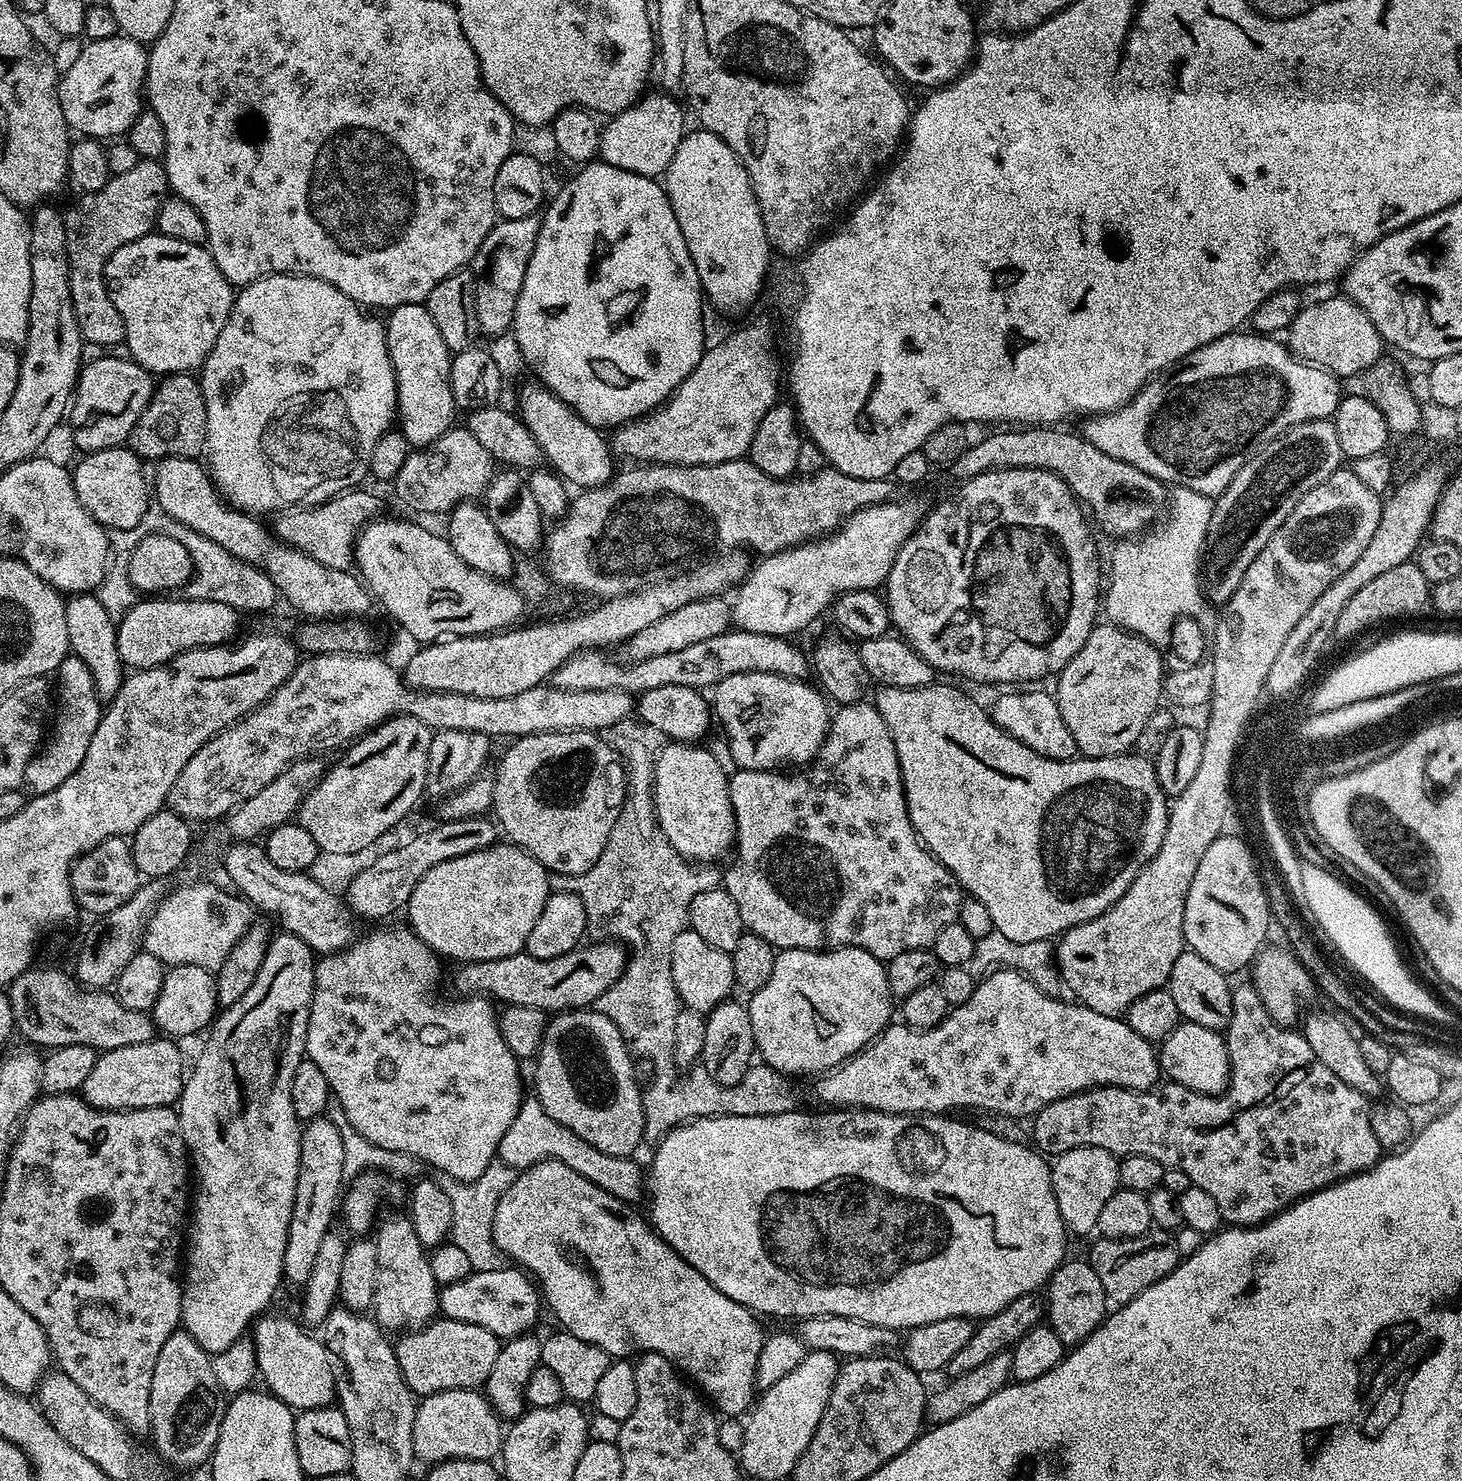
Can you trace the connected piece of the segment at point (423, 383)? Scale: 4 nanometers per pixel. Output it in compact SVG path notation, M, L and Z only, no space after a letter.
M403 304L387 313L386 331L388 333L388 353L392 359L392 369L396 375L396 403L398 405L398 428L406 434L413 449L425 448L433 444L442 434L453 427L452 420L458 415L454 402L454 394L450 386L450 366L453 353L449 352L446 342L442 342L442 334L438 326L434 326L434 318L430 318L424 304Z

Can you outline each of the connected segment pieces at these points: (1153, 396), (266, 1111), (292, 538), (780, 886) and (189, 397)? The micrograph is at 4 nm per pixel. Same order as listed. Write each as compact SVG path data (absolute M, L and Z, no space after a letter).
M1251 330L1227 332L1222 338L1210 342L1198 350L1194 350L1179 366L1173 367L1163 374L1153 376L1122 407L1116 408L1112 412L1087 417L1083 421L1082 435L1091 444L1098 446L1098 450L1102 450L1102 454L1110 454L1110 458L1118 458L1118 462L1130 462L1130 466L1138 466L1138 470L1150 474L1155 480L1159 480L1165 485L1189 488L1198 494L1206 494L1213 498L1221 496L1226 490L1226 486L1230 486L1230 482L1234 482L1234 474L1238 474L1238 470L1242 470L1242 466L1248 461L1251 453L1267 444L1268 441L1277 440L1286 430L1290 430L1294 425L1303 422L1303 420L1327 420L1335 417L1336 408L1340 405L1342 399L1342 391L1340 392L1341 381L1324 368L1318 368L1315 364L1309 364L1301 360L1300 357L1293 356L1281 341L1280 345L1276 340L1279 339L1273 338L1268 334L1257 334Z
M291 934L279 935L273 935L268 941L268 949L262 958L262 970L258 970L254 986L250 986L250 990L246 990L246 994L242 994L242 998L234 1002L234 1006L223 1009L217 1015L207 1033L208 1041L205 1042L196 1065L193 1068L191 1065L187 1073L184 1092L178 1101L180 1129L184 1135L184 1145L188 1148L191 1167L194 1169L194 1207L191 1209L190 1223L186 1228L186 1259L182 1264L184 1296L180 1299L180 1319L183 1331L191 1334L194 1342L198 1342L198 1346L202 1346L202 1350L210 1354L226 1350L226 1346L234 1346L234 1342L253 1327L254 1321L269 1311L268 1303L275 1298L276 1291L284 1280L286 1238L290 1230L290 1214L294 1210L294 1190L298 1186L302 1131L302 1121L294 1114L294 1102L290 1102L290 1082L294 1078L294 1070L298 1070L301 1060L306 1056L306 1026L310 1022L317 957L312 947L302 942L302 938Z
M349 490L325 500L322 504L301 507L281 515L274 524L274 532L291 548L302 550L310 558L322 562L322 566L334 566L334 570L348 570L353 567L356 538L360 529L381 515L380 500L364 490Z
M861 702L837 707L830 720L828 738L820 748L820 755L811 764L789 772L784 770L755 772L749 768L739 770L728 781L728 793L736 815L736 843L734 855L731 857L732 865L729 866L724 880L722 876L722 884L728 889L734 902L738 902L738 914L742 914L745 929L758 934L758 938L766 938L766 942L770 942L773 948L777 950L861 948L874 958L887 962L894 958L894 954L903 954L906 950L931 948L932 943L938 938L938 933L944 927L957 923L962 889L952 871L924 847L920 835L916 833L910 822L898 762L898 750L894 750L894 738L875 703Z
M178 372L168 374L155 385L152 401L142 410L142 418L134 426L130 437L130 447L145 461L159 462L167 456L187 456L196 458L205 451L206 402L200 381L195 375Z

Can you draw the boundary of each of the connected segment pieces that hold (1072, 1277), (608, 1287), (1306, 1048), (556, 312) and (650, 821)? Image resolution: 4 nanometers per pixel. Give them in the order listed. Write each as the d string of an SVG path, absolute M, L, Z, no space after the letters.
M1068 1258L1059 1264L1047 1282L1047 1292L1046 1323L1054 1330L1054 1334L1058 1334L1058 1338L1062 1338L1065 1346L1075 1346L1085 1340L1095 1328L1100 1327L1110 1308L1106 1290L1102 1290L1102 1282L1098 1282L1098 1274L1094 1274L1084 1258Z
M543 1160L532 1168L523 1169L523 1171L517 1175L514 1183L500 1195L500 1201L492 1215L492 1237L497 1246L500 1247L501 1253L503 1253L507 1259L508 1256L512 1259L509 1261L515 1262L521 1269L531 1273L535 1283L538 1285L539 1291L542 1293L542 1300L546 1305L547 1311L549 1308L549 1310L556 1315L556 1320L560 1323L557 1325L559 1325L563 1331L574 1334L574 1338L582 1338L582 1342L590 1342L594 1346L606 1350L609 1357L612 1358L627 1357L629 1355L627 1352L636 1352L635 1354L657 1352L658 1354L662 1354L668 1361L675 1364L677 1369L679 1369L679 1371L683 1373L717 1409L720 1407L721 1410L724 1411L723 1415L725 1417L736 1418L741 1414L747 1413L754 1404L758 1354L762 1354L762 1346L764 1345L766 1335L765 1329L760 1329L759 1322L761 1323L761 1321L757 1319L751 1308L734 1302L734 1298L726 1298L726 1294L722 1294L722 1290L718 1290L706 1277L702 1274L698 1274L698 1270L694 1270L694 1266L690 1266L686 1263L683 1258L656 1233L651 1223L649 1223L641 1213L640 1217L639 1214L635 1212L636 1210L635 1207L625 1204L624 1201L618 1198L614 1198L609 1192L602 1190L594 1182L582 1178L582 1174L576 1173L575 1170L570 1170L570 1166L566 1166L560 1160Z
M1250 982L1236 984L1232 989L1232 1020L1226 1029L1228 1042L1228 1060L1232 1064L1232 1072L1228 1075L1228 1089L1218 1096L1207 1096L1201 1092L1190 1090L1181 1084L1171 1082L1157 1083L1154 1088L1137 1090L1134 1088L1110 1088L1101 1086L1090 1088L1087 1092L1075 1092L1073 1096L1067 1096L1061 1100L1055 1100L1050 1106L1046 1106L1041 1112L1037 1112L1032 1124L1032 1136L1035 1147L1041 1153L1059 1154L1075 1148L1101 1148L1112 1153L1117 1158L1133 1156L1134 1154L1146 1154L1146 1158L1154 1158L1154 1162L1163 1164L1165 1168L1177 1168L1183 1170L1186 1178L1190 1178L1193 1188L1206 1190L1206 1194L1214 1197L1218 1202L1220 1219L1228 1226L1251 1226L1260 1224L1263 1220L1269 1220L1277 1212L1290 1207L1295 1200L1308 1196L1318 1188L1325 1188L1338 1180L1345 1180L1348 1176L1354 1176L1357 1172L1365 1172L1373 1168L1377 1160L1381 1159L1382 1149L1378 1138L1374 1138L1374 1130L1370 1126L1370 1100L1363 1096L1354 1086L1346 1086L1338 1074L1334 1074L1324 1063L1318 1059L1318 1054L1310 1050L1310 1042L1299 1031L1280 1024L1266 1010L1258 990Z
M589 162L577 172L580 173L573 180L568 180L561 186L560 193L552 200L552 205L550 200L543 209L540 233L530 262L526 266L526 278L522 282L522 294L518 294L518 306L514 310L511 331L521 348L523 363L528 368L532 367L532 372L536 375L533 377L539 383L550 389L558 398L562 398L562 402L571 406L587 424L592 424L601 430L615 430L621 424L626 424L629 420L639 420L640 417L661 407L675 392L676 387L696 369L706 351L706 343L704 344L706 297L704 289L700 287L694 258L690 258L686 238L682 238L682 226L678 226L678 218L674 218L670 198L659 179L634 174L630 170L618 170L618 166L610 166L603 162Z
M629 718L622 722L614 722L614 726L605 728L603 733L604 741L610 745L612 749L620 756L620 759L624 762L624 775L626 777L626 795L624 797L624 805L622 810L618 814L618 822L614 822L614 830L610 830L610 838L606 842L606 846L602 850L602 854L598 854L598 862L594 862L594 866L590 866L590 870L586 870L582 874L577 876L571 876L570 874L556 874L551 877L550 888L552 892L572 892L578 898L582 898L582 906L586 906L586 914L589 918L594 918L600 924L604 924L604 928L609 937L615 938L617 941L623 942L626 945L627 951L630 953L628 958L628 965L624 967L623 974L618 978L618 982L614 982L614 986L610 986L610 990L606 990L606 994L602 994L594 1005L595 1011L606 1014L613 1020L620 1028L620 1033L624 1035L624 1039L631 1042L635 1053L648 1058L652 1070L654 1072L650 1084L643 1089L641 1096L643 1098L643 1138L640 1140L638 1146L632 1151L630 1157L633 1162L643 1168L649 1167L653 1160L653 1154L656 1150L656 1146L665 1139L669 1132L673 1129L680 1127L684 1123L700 1119L702 1117L714 1117L724 1116L724 1108L720 1108L720 1104L724 1104L724 1092L732 1092L732 1096L736 1096L736 1086L740 1086L736 1083L732 1087L722 1086L721 1083L715 1082L714 1078L711 1078L710 1074L706 1073L703 1066L691 1067L684 1076L683 1072L676 1064L675 1057L673 1056L674 1048L674 1018L679 1014L682 1007L680 1002L680 996L676 992L674 986L674 978L672 977L672 943L678 933L685 931L688 928L688 915L690 914L690 902L694 902L694 897L697 894L702 894L702 890L710 890L714 887L714 881L712 880L716 876L715 867L712 866L693 866L689 861L685 860L683 856L678 854L678 850L674 850L674 846L670 846L670 842L666 838L664 831L660 829L660 823L656 817L656 798L654 795L654 785L656 782L656 757L658 750L663 748L666 743L666 738L658 730L654 730L654 726L650 726L645 720L639 718Z

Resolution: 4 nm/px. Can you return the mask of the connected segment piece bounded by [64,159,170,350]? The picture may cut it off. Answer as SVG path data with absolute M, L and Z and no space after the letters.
M137 159L133 168L109 175L102 190L81 195L81 200L64 212L70 298L81 341L101 344L104 350L115 349L112 348L115 344L124 344L122 314L118 314L108 287L104 285L104 267L114 250L149 235L155 229L156 215L169 192L163 163L160 160Z

